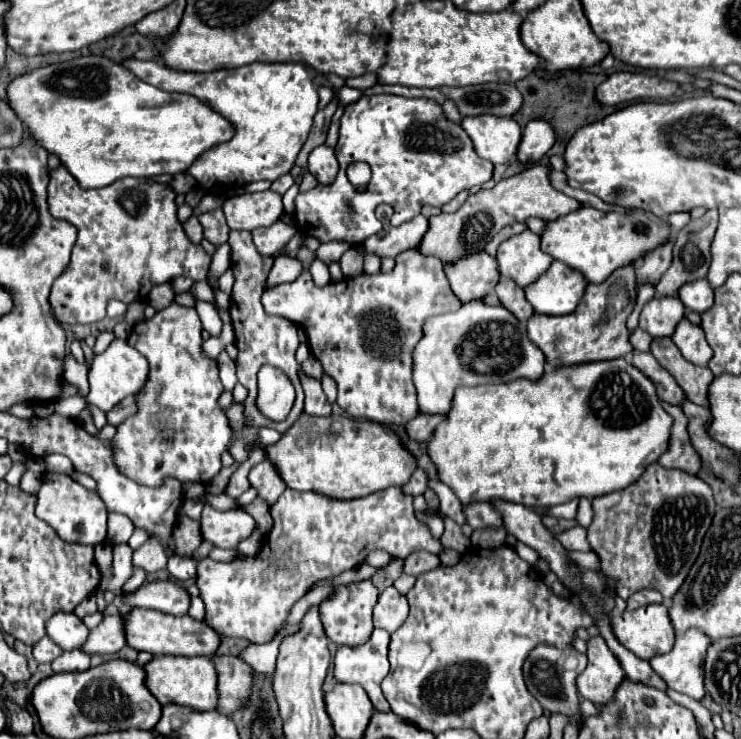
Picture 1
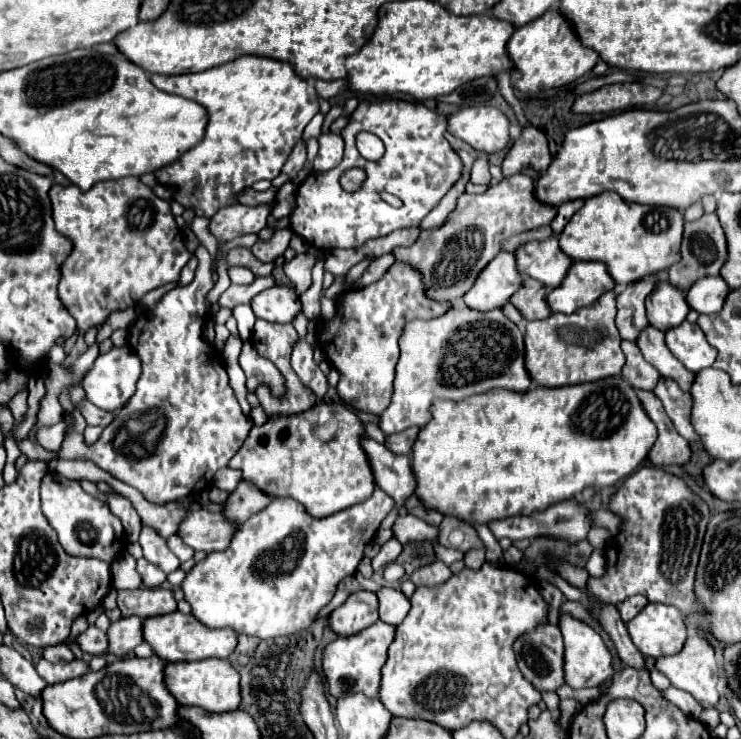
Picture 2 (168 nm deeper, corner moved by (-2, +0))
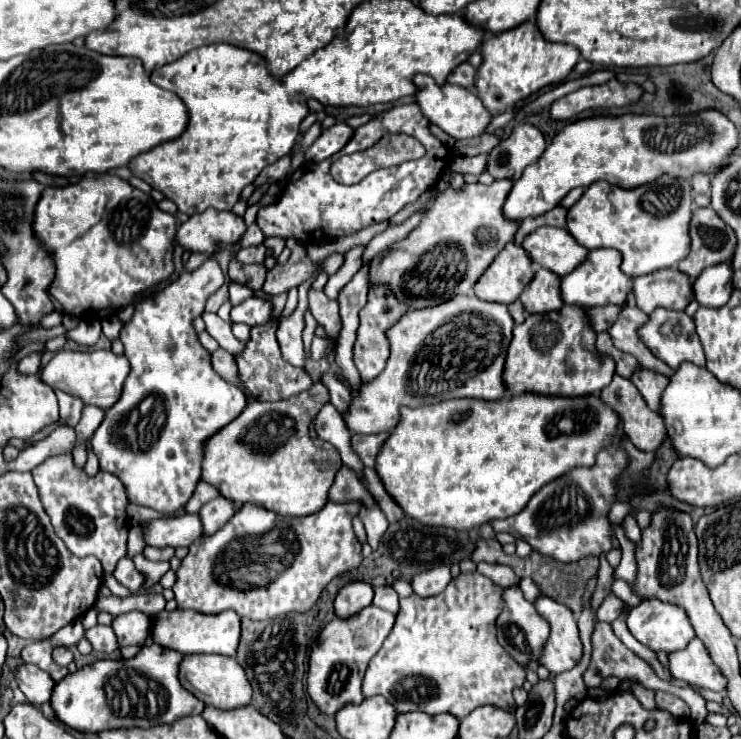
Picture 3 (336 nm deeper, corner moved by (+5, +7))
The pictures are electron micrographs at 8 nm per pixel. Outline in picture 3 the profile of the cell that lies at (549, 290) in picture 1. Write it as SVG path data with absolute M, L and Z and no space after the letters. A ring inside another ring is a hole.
M594 249L586 257L582 267L576 267L570 275L562 277L562 301L578 307L596 305L624 305L632 289L632 277L620 271L622 255L616 249Z

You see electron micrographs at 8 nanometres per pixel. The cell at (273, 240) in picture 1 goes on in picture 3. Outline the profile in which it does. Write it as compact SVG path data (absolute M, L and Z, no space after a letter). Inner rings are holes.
M258 245L258 247L244 247L238 251L238 261L242 265L252 265L252 263L264 263L266 257L266 247Z

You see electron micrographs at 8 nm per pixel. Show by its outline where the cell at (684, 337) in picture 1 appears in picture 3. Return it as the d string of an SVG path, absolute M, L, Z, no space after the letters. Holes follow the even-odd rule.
M664 307L654 309L648 315L648 321L638 329L638 335L640 335L640 341L672 369L678 369L678 365L684 361L690 361L698 367L706 365L706 359L702 355L702 345L698 343L698 335L694 329L694 321L684 311L670 311Z

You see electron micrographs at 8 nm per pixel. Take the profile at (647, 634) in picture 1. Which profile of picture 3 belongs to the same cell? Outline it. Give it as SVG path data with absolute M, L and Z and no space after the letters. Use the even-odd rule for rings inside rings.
M644 599L638 607L634 607L628 615L628 629L642 645L650 647L652 651L668 651L668 653L672 649L678 651L686 647L696 637L686 611L678 605L664 603L660 599Z

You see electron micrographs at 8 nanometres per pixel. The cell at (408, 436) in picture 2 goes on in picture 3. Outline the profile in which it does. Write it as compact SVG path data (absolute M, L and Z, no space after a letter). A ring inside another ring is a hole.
M388 433L378 435L352 435L350 445L354 447L354 453L360 457L364 467L374 467L374 459L378 455L378 447L382 447L382 439L386 439Z

